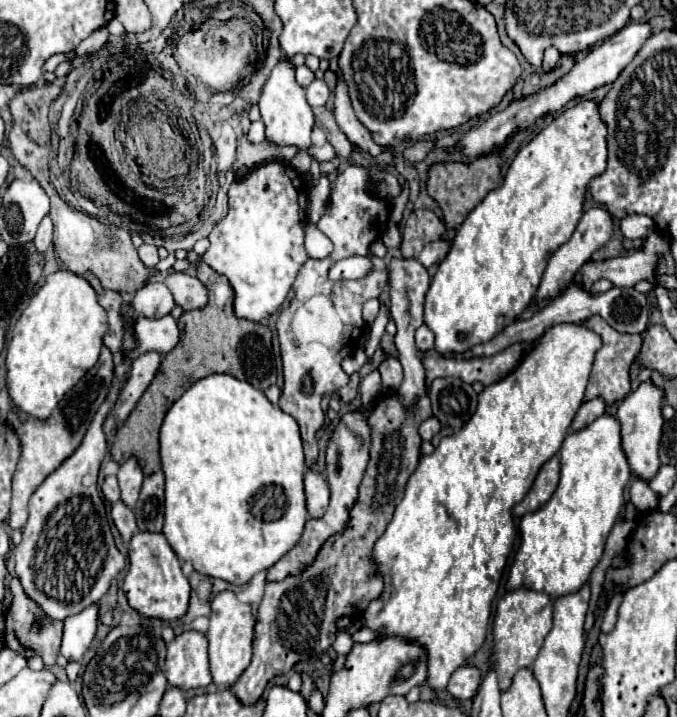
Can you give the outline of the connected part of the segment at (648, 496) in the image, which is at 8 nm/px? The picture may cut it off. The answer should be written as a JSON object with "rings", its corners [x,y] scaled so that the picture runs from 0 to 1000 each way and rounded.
{"rings":[[[945,665],[934,668],[934,674],[931,674],[931,693],[934,693],[934,702],[939,704],[939,710],[945,710],[948,715],[966,713],[972,707],[969,688],[963,688],[957,674],[951,668],[945,668]]]}

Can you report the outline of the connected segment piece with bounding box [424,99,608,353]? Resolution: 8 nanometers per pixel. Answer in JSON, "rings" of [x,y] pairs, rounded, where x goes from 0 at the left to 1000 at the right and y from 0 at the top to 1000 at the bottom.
{"rings":[[[866,138],[830,155],[806,180],[765,211],[736,264],[727,264],[715,280],[691,297],[629,409],[626,450],[644,467],[641,487],[647,492],[679,492],[694,487],[694,481],[724,476],[739,459],[762,448],[762,442],[783,425],[798,400],[812,353],[845,331],[863,297],[871,252],[895,238],[895,185],[898,177],[886,163],[886,146],[880,141]]]}

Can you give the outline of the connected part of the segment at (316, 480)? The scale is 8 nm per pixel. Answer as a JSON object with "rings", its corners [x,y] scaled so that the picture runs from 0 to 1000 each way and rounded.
{"rings":[[[452,654],[449,679],[452,679],[455,718],[458,721],[479,718],[479,710],[484,710],[484,699],[487,699],[487,679],[482,662],[470,660],[467,654]]]}

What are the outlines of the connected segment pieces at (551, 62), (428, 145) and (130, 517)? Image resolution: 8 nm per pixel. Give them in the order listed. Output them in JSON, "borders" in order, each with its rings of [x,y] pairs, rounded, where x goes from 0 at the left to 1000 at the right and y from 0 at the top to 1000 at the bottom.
{"borders":[[[[812,63],[812,66],[804,71],[804,88],[801,88],[801,96],[804,96],[804,99],[812,99],[812,96],[821,91],[824,82],[827,82],[827,71],[824,71],[818,63]]],[[[626,194],[626,197],[617,197],[614,202],[597,208],[597,219],[606,225],[606,227],[617,227],[617,225],[626,225],[626,219],[641,208],[641,197],[635,194]]],[[[171,699],[165,704],[165,724],[168,724],[168,732],[174,735],[183,757],[189,757],[192,749],[198,746],[198,741],[201,741],[201,718],[198,718],[198,713],[183,699]]]]}

